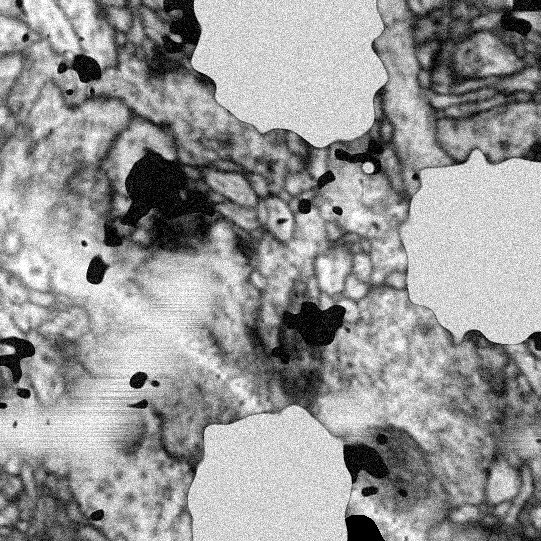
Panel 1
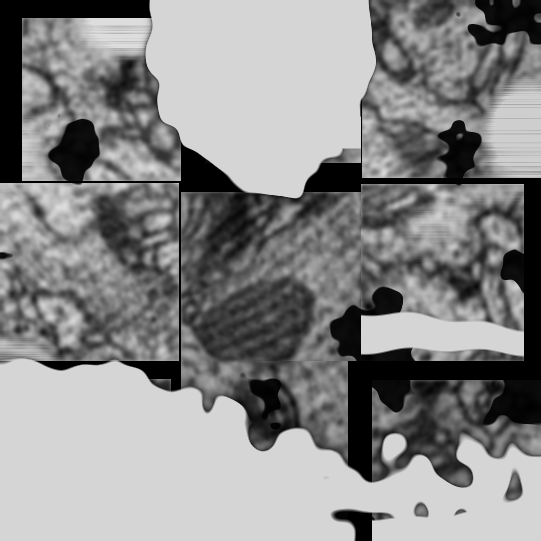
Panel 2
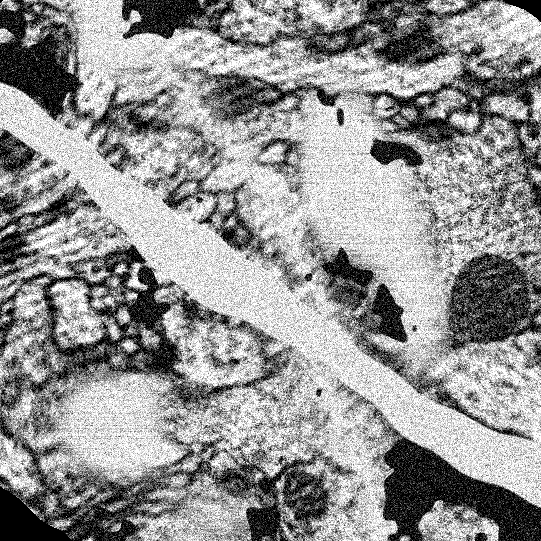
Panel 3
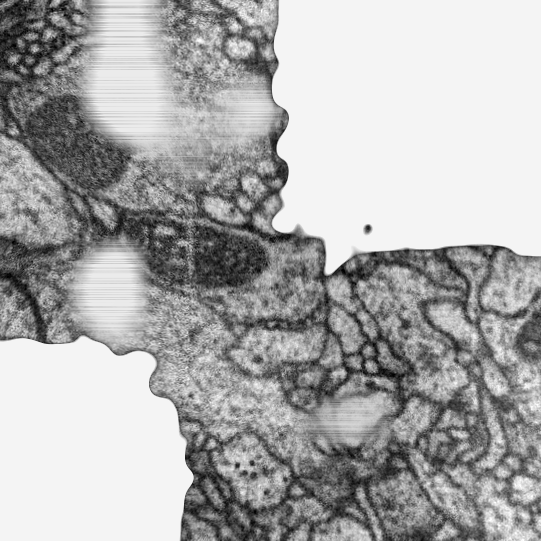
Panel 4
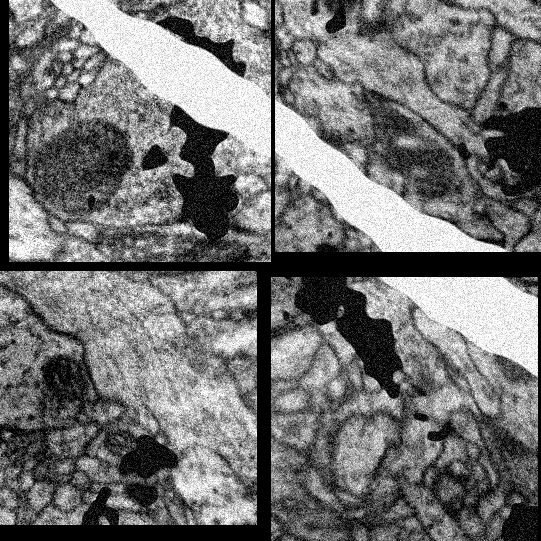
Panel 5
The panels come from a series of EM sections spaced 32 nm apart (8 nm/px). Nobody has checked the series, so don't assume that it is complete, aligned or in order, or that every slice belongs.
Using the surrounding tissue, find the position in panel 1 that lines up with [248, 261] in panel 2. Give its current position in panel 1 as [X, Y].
[460, 511]

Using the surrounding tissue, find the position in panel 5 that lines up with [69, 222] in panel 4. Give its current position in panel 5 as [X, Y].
[57, 245]

